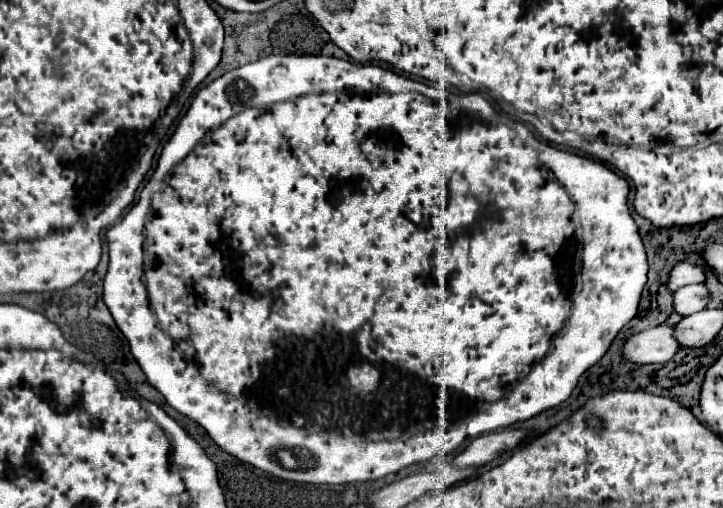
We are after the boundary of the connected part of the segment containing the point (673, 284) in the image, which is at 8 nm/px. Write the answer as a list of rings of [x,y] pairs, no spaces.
[[[678,262],[670,270],[666,286],[670,292],[676,292],[676,288],[682,288],[686,284],[700,284],[700,282],[704,282],[704,272],[700,266],[690,264],[690,262]]]

